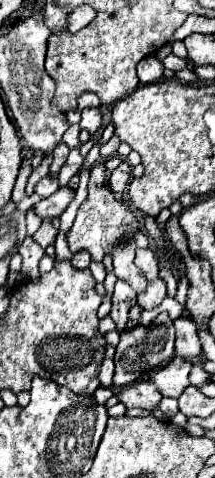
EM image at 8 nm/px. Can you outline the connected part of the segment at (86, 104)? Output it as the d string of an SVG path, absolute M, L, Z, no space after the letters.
M85 92L78 99L78 110L85 108L98 108L101 106L99 98L92 92Z

